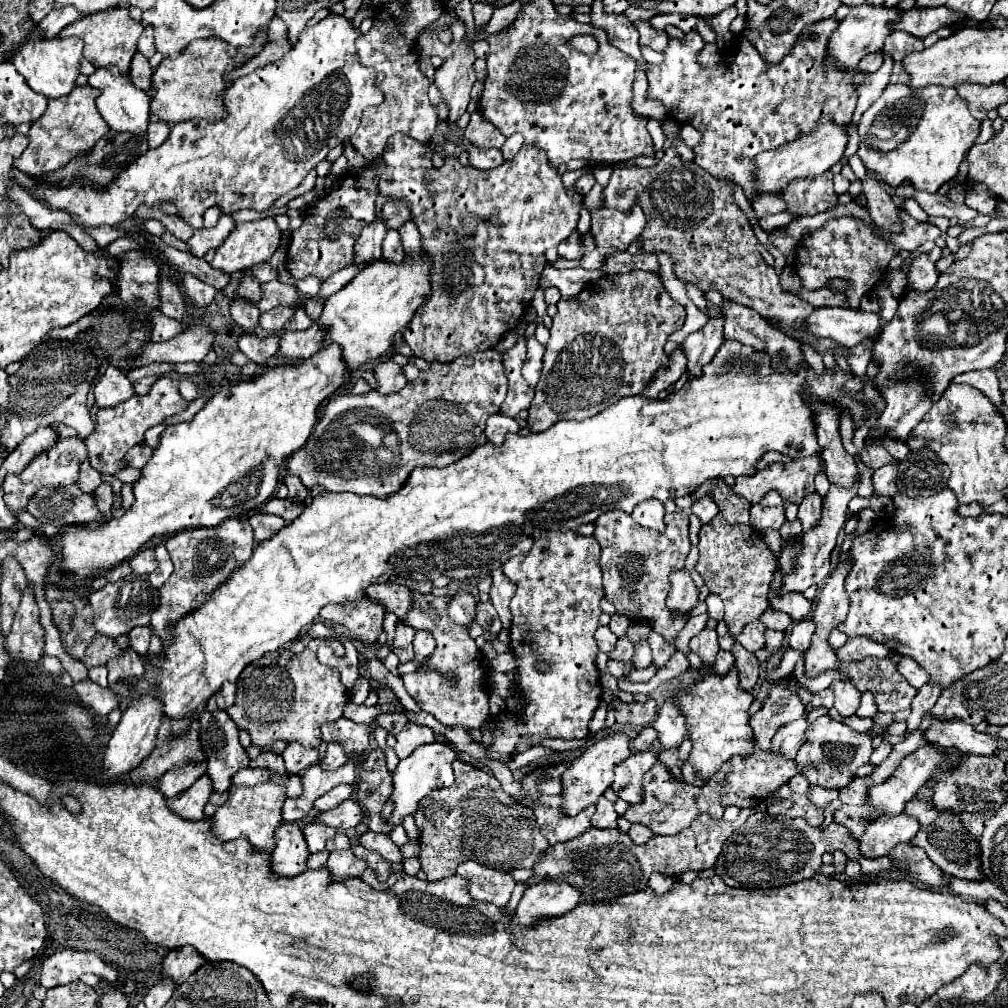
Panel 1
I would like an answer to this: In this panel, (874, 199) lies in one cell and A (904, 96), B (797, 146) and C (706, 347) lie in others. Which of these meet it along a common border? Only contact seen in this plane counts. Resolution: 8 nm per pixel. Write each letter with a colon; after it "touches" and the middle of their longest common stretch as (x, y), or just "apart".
A: touches (877, 177)
B: apart
C: apart

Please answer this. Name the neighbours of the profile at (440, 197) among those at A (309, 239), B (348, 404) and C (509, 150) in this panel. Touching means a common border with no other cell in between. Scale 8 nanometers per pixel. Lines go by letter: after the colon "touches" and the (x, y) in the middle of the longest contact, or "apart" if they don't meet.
A: touches (376, 182)
B: touches (461, 356)
C: touches (515, 153)

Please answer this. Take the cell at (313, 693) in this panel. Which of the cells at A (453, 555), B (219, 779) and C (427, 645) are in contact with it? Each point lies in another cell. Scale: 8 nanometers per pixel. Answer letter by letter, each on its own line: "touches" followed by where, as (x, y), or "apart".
A: touches (247, 666)
B: touches (231, 719)
C: apart

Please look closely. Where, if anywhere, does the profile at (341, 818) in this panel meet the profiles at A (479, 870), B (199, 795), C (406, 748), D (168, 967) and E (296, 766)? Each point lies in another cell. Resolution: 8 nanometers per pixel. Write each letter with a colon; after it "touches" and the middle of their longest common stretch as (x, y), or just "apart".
A: apart
B: apart
C: apart
D: apart
E: apart

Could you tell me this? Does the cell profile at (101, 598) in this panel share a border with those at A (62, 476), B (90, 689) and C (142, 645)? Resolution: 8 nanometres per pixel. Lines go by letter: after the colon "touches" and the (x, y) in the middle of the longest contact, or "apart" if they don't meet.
A: apart
B: apart
C: touches (138, 626)

